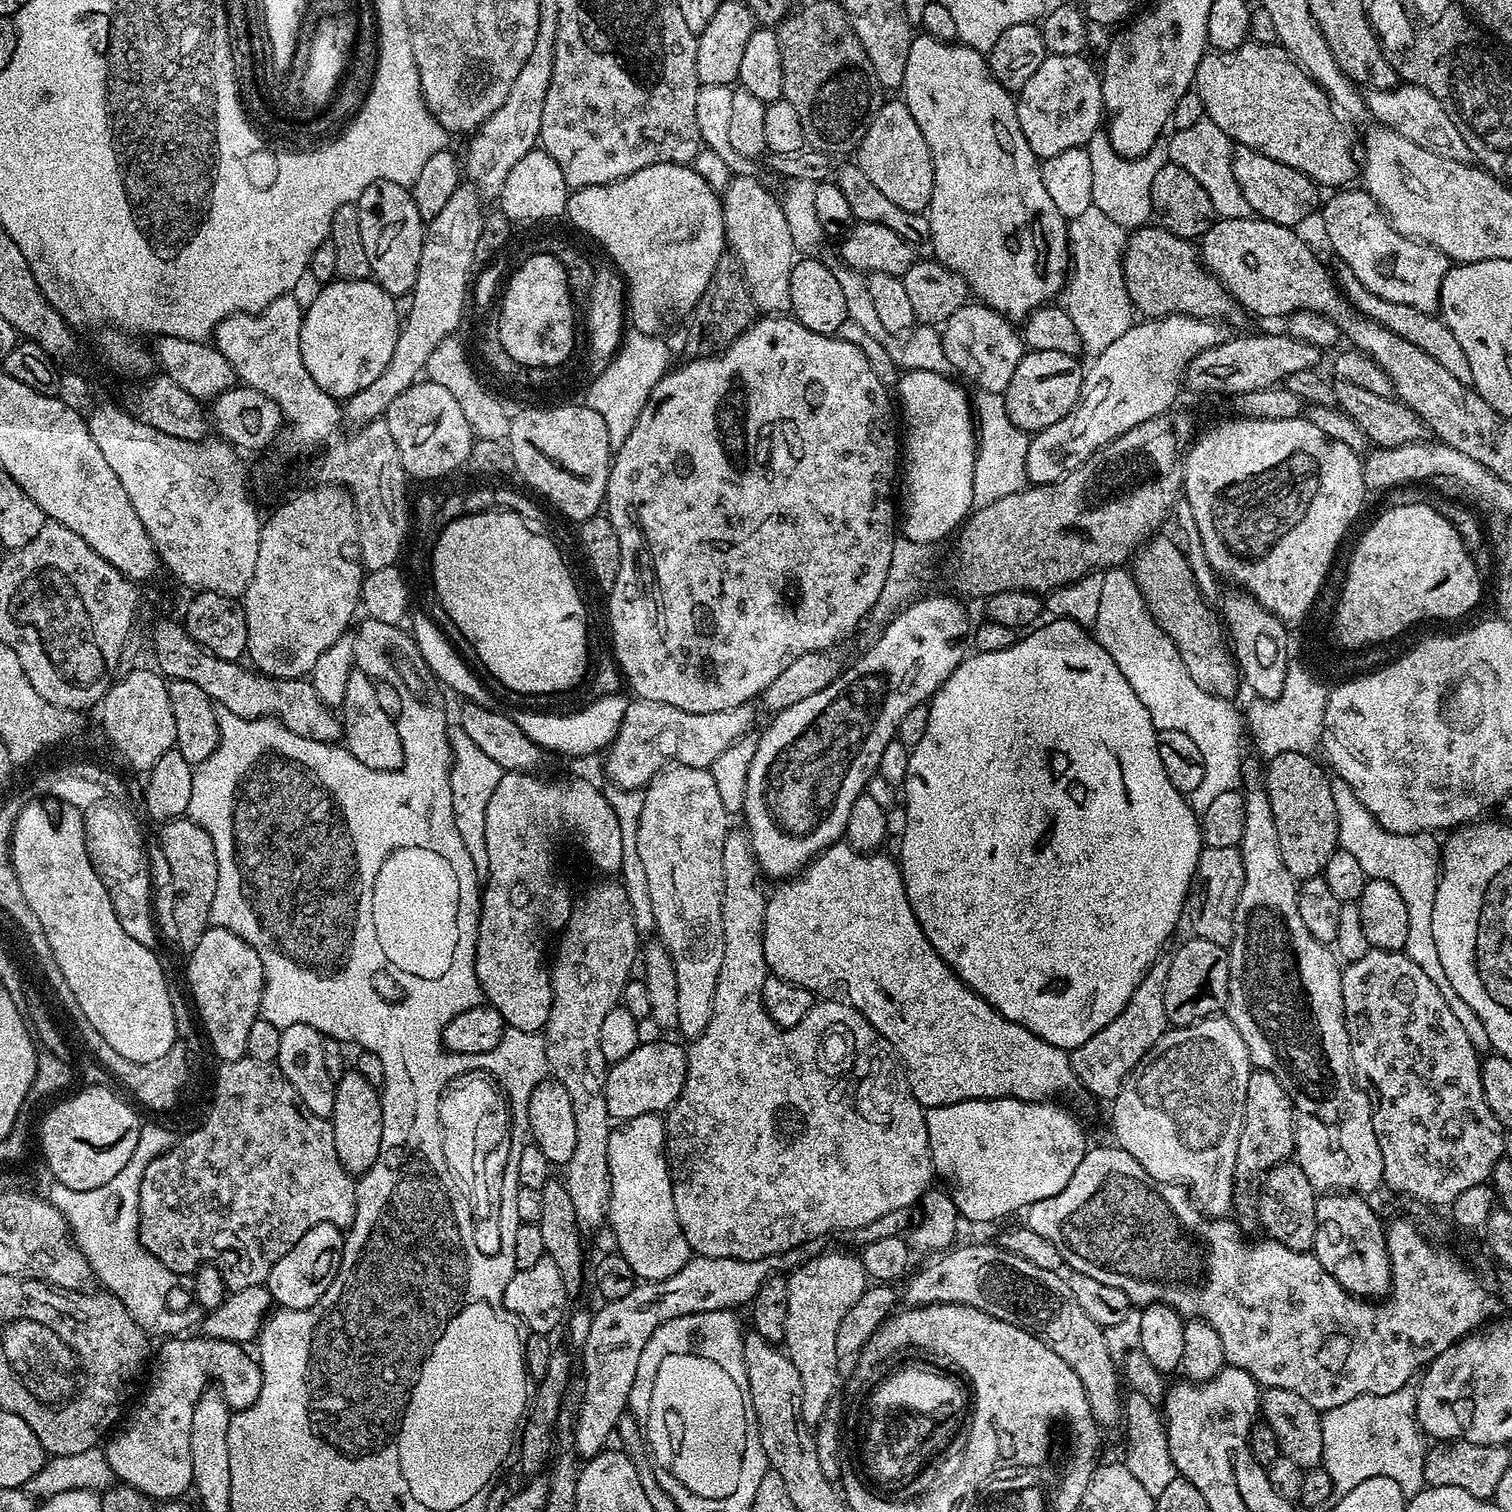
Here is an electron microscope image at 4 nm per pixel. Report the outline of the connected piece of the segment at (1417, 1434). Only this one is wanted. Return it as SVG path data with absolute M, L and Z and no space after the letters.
M1415 1387L1399 1388L1394 1394L1359 1396L1354 1402L1346 1402L1323 1413L1320 1421L1322 1467L1332 1486L1349 1492L1366 1482L1366 1478L1394 1478L1408 1498L1418 1495L1425 1487L1426 1440L1416 1422Z

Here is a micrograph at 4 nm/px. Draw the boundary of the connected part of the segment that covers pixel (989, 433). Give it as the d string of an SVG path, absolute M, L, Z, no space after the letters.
M977 391L975 395L974 420L978 425L978 443L974 462L974 494L975 503L981 505L994 502L1006 494L1020 492L1026 487L1026 450L1030 436L1010 422L1001 393Z

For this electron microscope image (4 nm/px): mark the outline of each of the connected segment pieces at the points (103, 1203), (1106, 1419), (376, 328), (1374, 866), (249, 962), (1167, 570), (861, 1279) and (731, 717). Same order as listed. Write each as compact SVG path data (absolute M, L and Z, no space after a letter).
M143 1123L138 1143L130 1160L110 1182L94 1190L80 1191L79 1187L68 1182L49 1183L46 1199L60 1211L68 1223L72 1240L82 1250L86 1262L92 1268L95 1279L101 1280L103 1287L126 1306L126 1310L138 1322L149 1337L171 1338L189 1333L203 1320L204 1310L193 1304L181 1312L168 1306L163 1289L152 1288L159 1282L160 1276L167 1277L169 1270L162 1262L150 1259L148 1252L140 1245L140 1187L142 1174L146 1166L164 1152L168 1152L178 1139L177 1133L158 1124Z
M996 1242L955 1248L945 1251L936 1258L941 1260L934 1261L913 1278L908 1289L902 1292L903 1303L905 1300L908 1308L923 1308L925 1304L961 1304L1026 1330L1054 1350L1054 1354L1078 1374L1078 1382L1086 1386L1086 1398L1090 1398L1097 1425L1119 1423L1122 1418L1122 1376L1117 1361L1106 1348L1104 1329L1090 1322L1082 1306L1074 1302L1067 1279L1060 1272L1038 1270L1034 1262L1018 1258L1018 1254L1007 1252Z
M339 278L330 284L323 285L320 293L312 300L312 305L304 308L304 321L300 345L302 346L302 362L306 362L306 370L310 378L326 394L343 402L349 396L358 394L358 390L366 390L382 370L394 358L394 346L400 337L402 327L402 312L396 309L397 297L391 296L381 284L369 278L366 280L341 280Z
M1336 778L1331 783L1337 811L1339 847L1354 854L1354 859L1362 865L1368 880L1390 882L1390 886L1394 886L1394 890L1402 894L1402 902L1406 902L1406 914L1410 914L1402 950L1430 977L1430 982L1438 986L1442 998L1446 998L1446 1006L1450 1006L1450 1011L1458 1018L1462 1030L1466 1030L1466 1038L1470 1038L1476 1051L1487 1053L1492 1048L1492 1043L1486 1034L1486 1026L1482 1026L1478 1014L1470 1010L1470 1006L1466 1006L1466 1002L1458 998L1454 986L1450 986L1450 978L1446 978L1446 970L1438 958L1438 946L1434 943L1434 894L1438 890L1442 867L1442 848L1438 840L1436 844L1437 837L1427 832L1394 834L1386 830L1372 817L1372 812L1366 810L1362 802L1358 802L1354 790L1350 790L1344 780Z
M210 926L204 931L202 938L198 938L198 946L194 946L194 950L187 953L186 960L188 960L188 988L192 991L190 1000L199 1023L200 1020L204 1023L208 1044L212 1047L213 1054L217 1056L217 1061L245 1059L246 1037L250 1026L254 1026L254 1022L260 1016L260 1003L264 993L264 969L261 968L256 953L243 940L232 935L227 928Z
M1164 535L1153 536L1131 561L1130 571L1136 577L1136 585L1148 603L1148 610L1155 617L1156 624L1174 642L1182 658L1182 666L1186 666L1194 683L1215 696L1235 697L1238 669L1226 643L1221 617L1212 613L1213 605L1201 594L1179 543L1173 537L1171 540Z
M836 1252L821 1260L801 1263L788 1276L788 1313L784 1319L783 1347L792 1360L798 1378L802 1380L802 1418L809 1426L824 1419L826 1406L837 1395L836 1392L836 1339L838 1326L846 1318L846 1310L862 1298L870 1279L864 1272L859 1255L843 1256Z
M633 699L622 718L616 740L606 749L608 761L604 768L608 771L607 779L620 788L640 790L665 762L711 769L714 758L751 729L748 727L752 724L752 707L747 703L714 714L694 714L678 710L678 706Z

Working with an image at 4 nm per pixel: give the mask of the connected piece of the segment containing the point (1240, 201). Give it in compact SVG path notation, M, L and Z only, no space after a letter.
M1207 118L1195 122L1189 128L1173 131L1172 134L1166 140L1169 161L1187 170L1202 185L1202 190L1210 194L1210 202L1214 202L1217 217L1229 220L1252 216L1250 202L1246 202L1246 194L1242 194L1242 186L1238 186L1238 178L1234 178L1234 141Z

